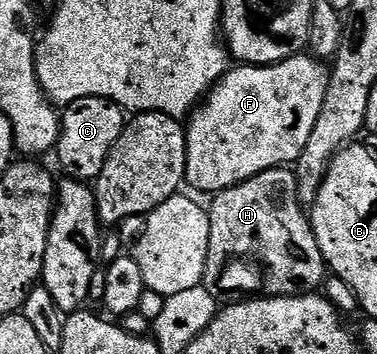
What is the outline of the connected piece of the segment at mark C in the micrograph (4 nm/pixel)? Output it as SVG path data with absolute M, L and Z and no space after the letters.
M84 97L65 104L60 115L60 134L56 156L74 181L94 181L101 173L105 159L128 122L127 112L117 103L100 97Z

